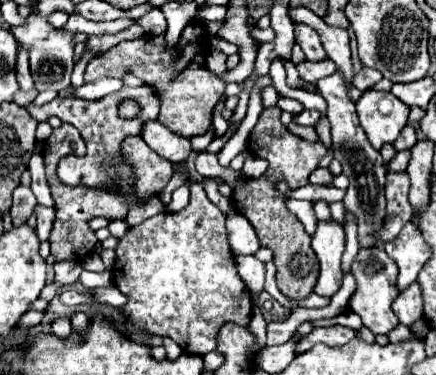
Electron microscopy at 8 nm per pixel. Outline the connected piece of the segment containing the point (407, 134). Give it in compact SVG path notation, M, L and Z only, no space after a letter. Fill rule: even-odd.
M407 123L407 125L403 127L403 131L399 133L399 137L395 139L393 147L395 147L397 151L403 151L403 149L411 149L415 143L417 143L417 133L415 133L413 125Z

